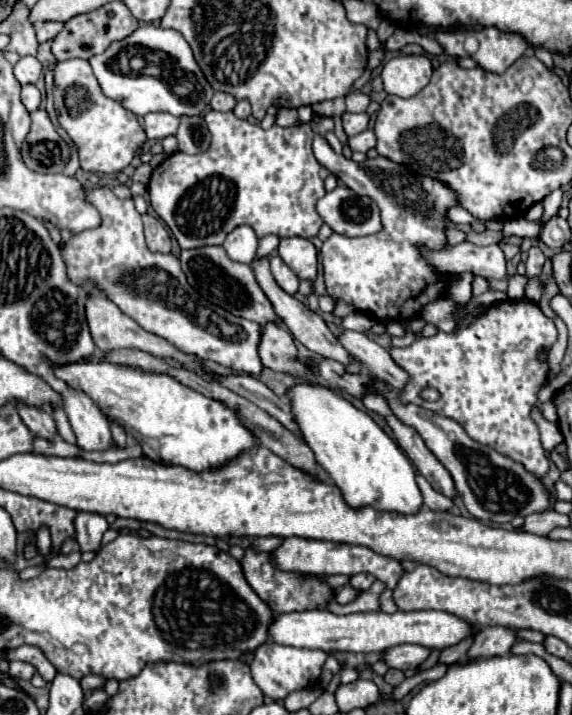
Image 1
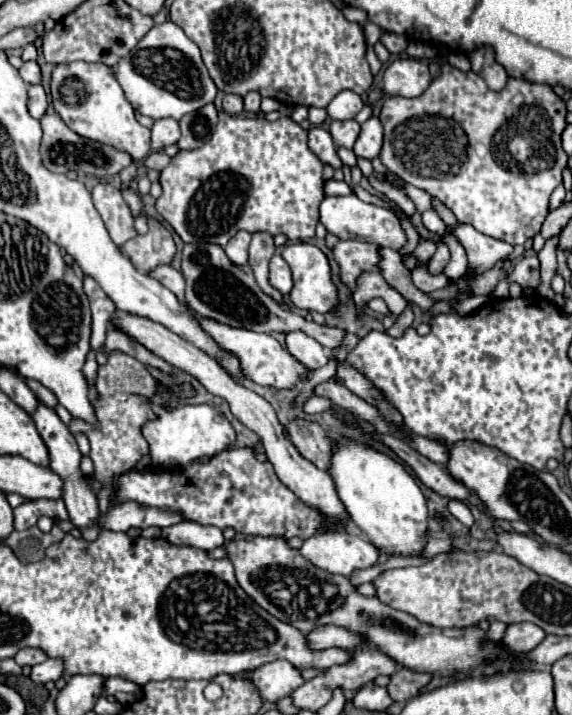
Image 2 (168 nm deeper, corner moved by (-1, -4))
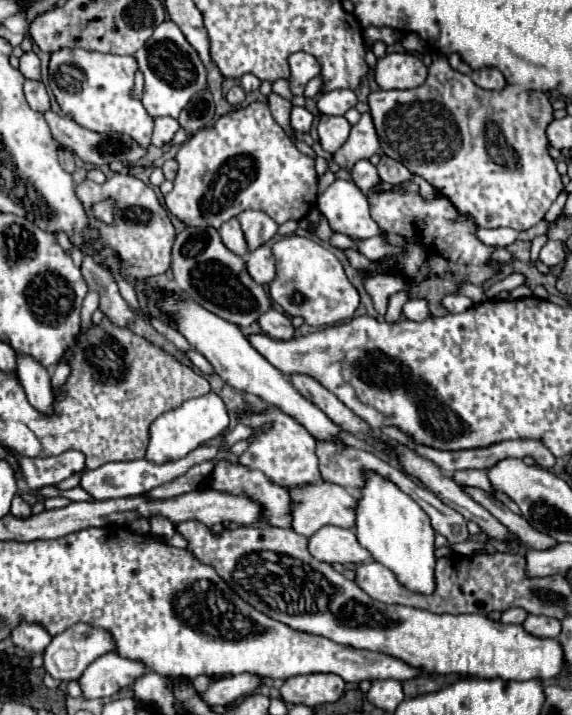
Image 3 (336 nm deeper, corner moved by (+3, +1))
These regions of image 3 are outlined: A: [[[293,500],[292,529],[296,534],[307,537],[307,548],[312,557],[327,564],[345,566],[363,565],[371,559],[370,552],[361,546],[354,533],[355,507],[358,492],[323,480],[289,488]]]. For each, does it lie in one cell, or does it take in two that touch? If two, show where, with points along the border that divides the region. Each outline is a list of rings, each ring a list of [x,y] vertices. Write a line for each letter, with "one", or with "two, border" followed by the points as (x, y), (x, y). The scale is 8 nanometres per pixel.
A: two, border (352, 529), (326, 524), (307, 537)

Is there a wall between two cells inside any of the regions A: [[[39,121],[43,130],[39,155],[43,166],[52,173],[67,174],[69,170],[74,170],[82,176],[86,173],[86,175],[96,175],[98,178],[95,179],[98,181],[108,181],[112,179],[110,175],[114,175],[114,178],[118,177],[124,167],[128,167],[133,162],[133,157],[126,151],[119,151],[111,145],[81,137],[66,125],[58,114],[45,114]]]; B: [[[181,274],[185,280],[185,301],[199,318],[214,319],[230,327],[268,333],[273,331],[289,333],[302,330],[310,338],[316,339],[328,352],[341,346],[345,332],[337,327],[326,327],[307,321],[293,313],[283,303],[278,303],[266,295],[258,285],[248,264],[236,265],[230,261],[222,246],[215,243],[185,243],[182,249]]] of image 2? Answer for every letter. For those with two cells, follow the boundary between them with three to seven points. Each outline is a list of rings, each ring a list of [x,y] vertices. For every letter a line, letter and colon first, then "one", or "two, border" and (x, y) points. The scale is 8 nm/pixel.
A: one
B: one

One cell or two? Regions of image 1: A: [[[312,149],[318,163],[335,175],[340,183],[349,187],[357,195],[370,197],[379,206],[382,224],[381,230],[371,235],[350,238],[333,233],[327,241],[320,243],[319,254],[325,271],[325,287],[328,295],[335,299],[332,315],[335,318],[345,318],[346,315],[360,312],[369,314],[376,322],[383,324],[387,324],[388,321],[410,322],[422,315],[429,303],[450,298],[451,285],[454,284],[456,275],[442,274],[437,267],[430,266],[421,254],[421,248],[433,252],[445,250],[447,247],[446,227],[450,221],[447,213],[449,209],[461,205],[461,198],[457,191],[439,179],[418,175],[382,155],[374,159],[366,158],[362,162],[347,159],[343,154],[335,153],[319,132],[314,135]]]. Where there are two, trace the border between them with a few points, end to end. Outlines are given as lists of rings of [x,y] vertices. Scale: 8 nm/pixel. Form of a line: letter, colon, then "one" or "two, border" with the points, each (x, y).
A: one

